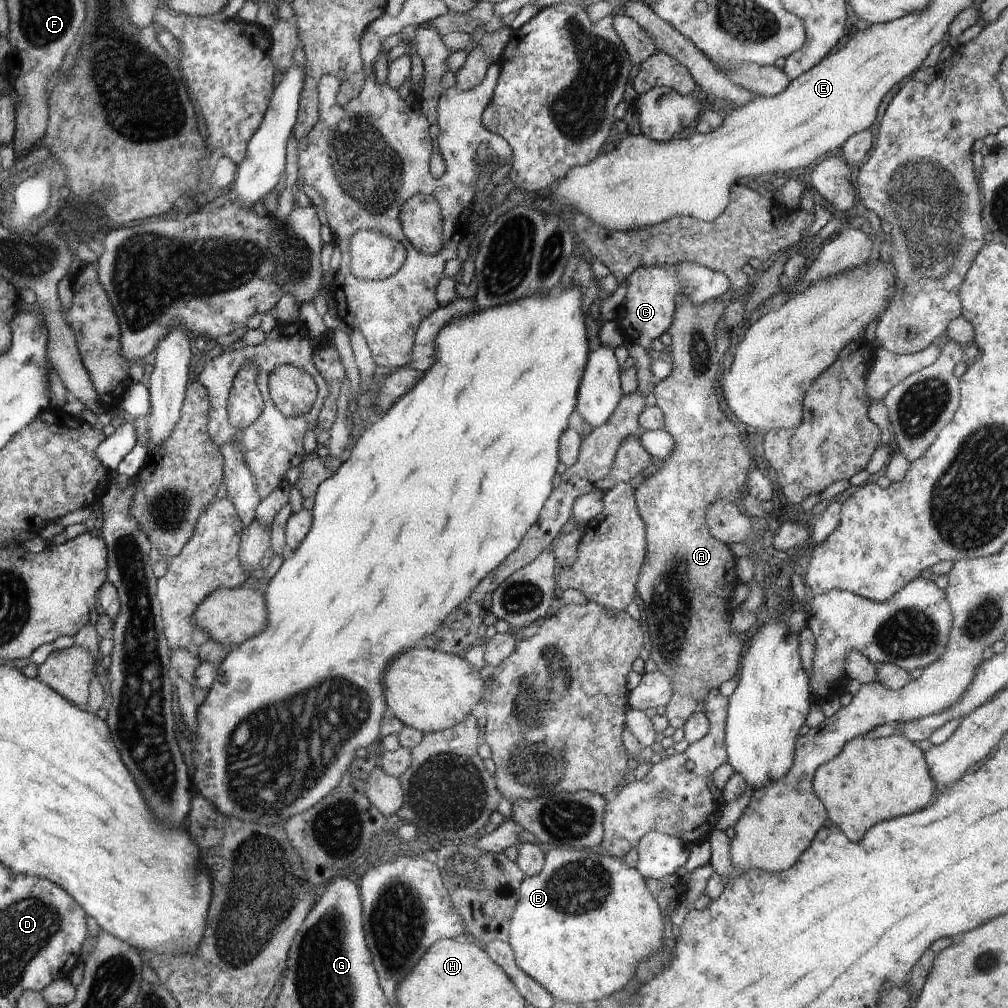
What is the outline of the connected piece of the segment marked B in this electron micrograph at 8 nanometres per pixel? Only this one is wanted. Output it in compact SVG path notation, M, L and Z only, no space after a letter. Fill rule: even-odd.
M547 848L545 863L542 872L533 877L524 877L524 880L518 887L517 905L509 926L509 942L515 955L516 966L541 984L554 998L560 1001L582 1004L587 1002L596 1002L603 998L613 997L618 992L622 992L635 978L636 968L644 960L647 960L658 950L664 948L664 920L658 902L646 888L645 878L636 868L631 869L622 864L620 859L610 855L594 853L590 849L554 849Z

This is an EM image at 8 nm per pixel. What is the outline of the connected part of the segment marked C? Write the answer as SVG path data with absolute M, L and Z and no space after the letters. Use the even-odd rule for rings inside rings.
M683 263L674 267L641 267L628 281L628 293L618 308L619 327L626 339L634 340L647 352L652 349L651 342L666 333L672 325L677 300L686 295L694 303L704 303L718 299L730 290L729 281L722 272L710 271L708 268Z

